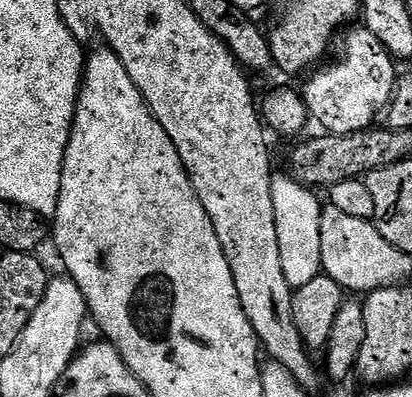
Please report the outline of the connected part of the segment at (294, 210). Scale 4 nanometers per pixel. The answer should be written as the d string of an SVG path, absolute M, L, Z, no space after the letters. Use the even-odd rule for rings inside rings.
M274 174L272 179L272 204L275 210L275 231L278 234L279 258L282 259L283 275L293 290L302 288L322 274L322 249L320 226L324 206L312 192L312 188L298 182L290 174Z

